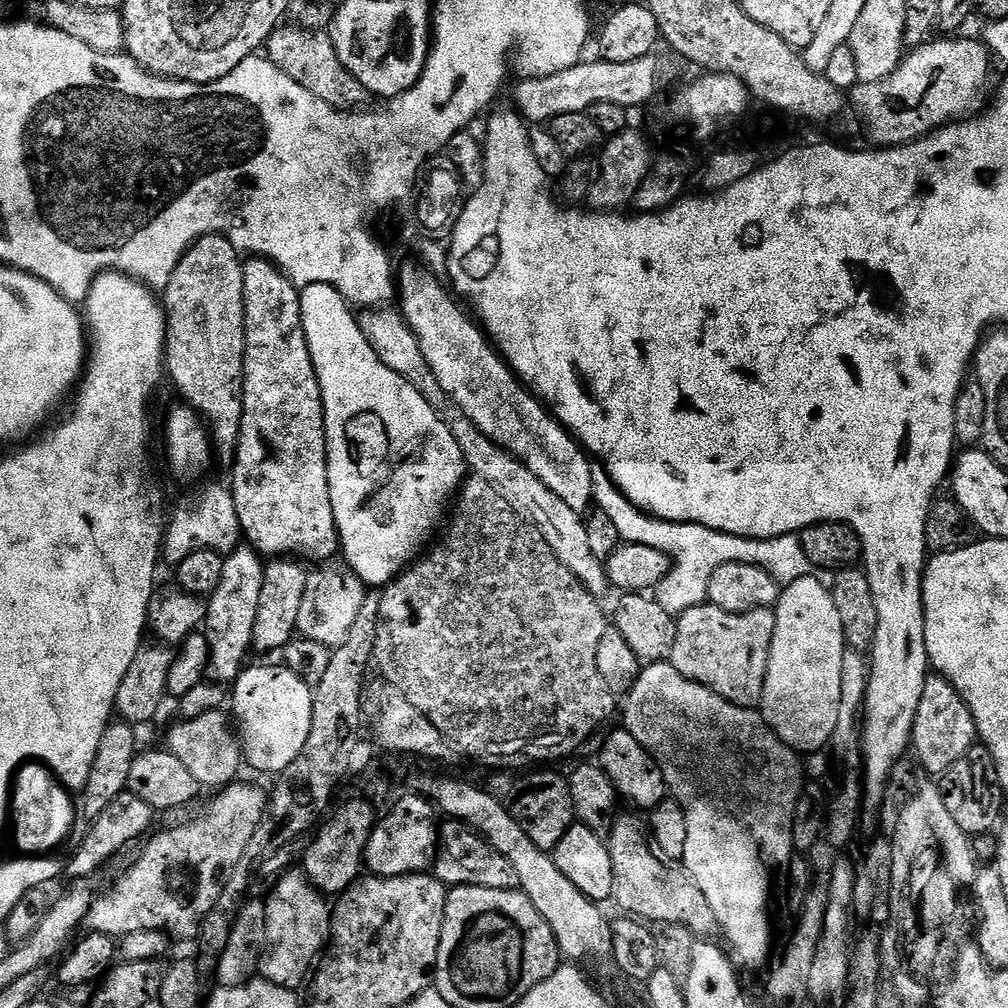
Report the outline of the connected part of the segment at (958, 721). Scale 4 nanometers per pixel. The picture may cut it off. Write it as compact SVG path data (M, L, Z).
M939 674L929 675L926 686L922 690L922 702L918 702L918 714L914 722L912 731L911 751L916 751L916 756L920 759L920 764L929 772L932 778L943 777L945 772L954 766L971 748L977 747L978 729L976 719L970 710L970 706L960 697L960 691L952 685L951 681Z

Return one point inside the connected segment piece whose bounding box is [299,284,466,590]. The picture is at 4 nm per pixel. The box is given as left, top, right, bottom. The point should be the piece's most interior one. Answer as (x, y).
(392, 462)

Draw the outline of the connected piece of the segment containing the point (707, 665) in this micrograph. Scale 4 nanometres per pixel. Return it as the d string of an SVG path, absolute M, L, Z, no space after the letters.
M707 602L696 604L679 613L670 663L683 676L705 684L737 706L755 705L764 693L775 625L776 614L772 608L731 612Z

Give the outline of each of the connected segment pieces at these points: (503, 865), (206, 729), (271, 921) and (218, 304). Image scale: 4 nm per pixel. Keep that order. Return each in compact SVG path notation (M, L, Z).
M451 818L445 819L438 828L434 875L445 886L477 884L483 888L515 889L518 884L514 866L510 866L506 857L498 854L475 828Z
M208 708L196 717L189 717L177 721L168 736L168 748L194 775L203 787L225 787L233 781L244 762L243 751L240 747L239 737L232 727L227 713Z
M289 871L276 883L266 900L268 910L268 938L266 941L266 959L262 964L263 979L283 988L299 989L299 984L309 979L314 965L321 959L332 935L332 908L325 897L308 882L308 877L299 871Z
M213 234L195 240L176 263L167 288L162 292L162 307L168 322L166 372L184 395L183 403L206 421L211 439L228 452L240 439L240 419L244 413L244 266L236 247L225 236Z

